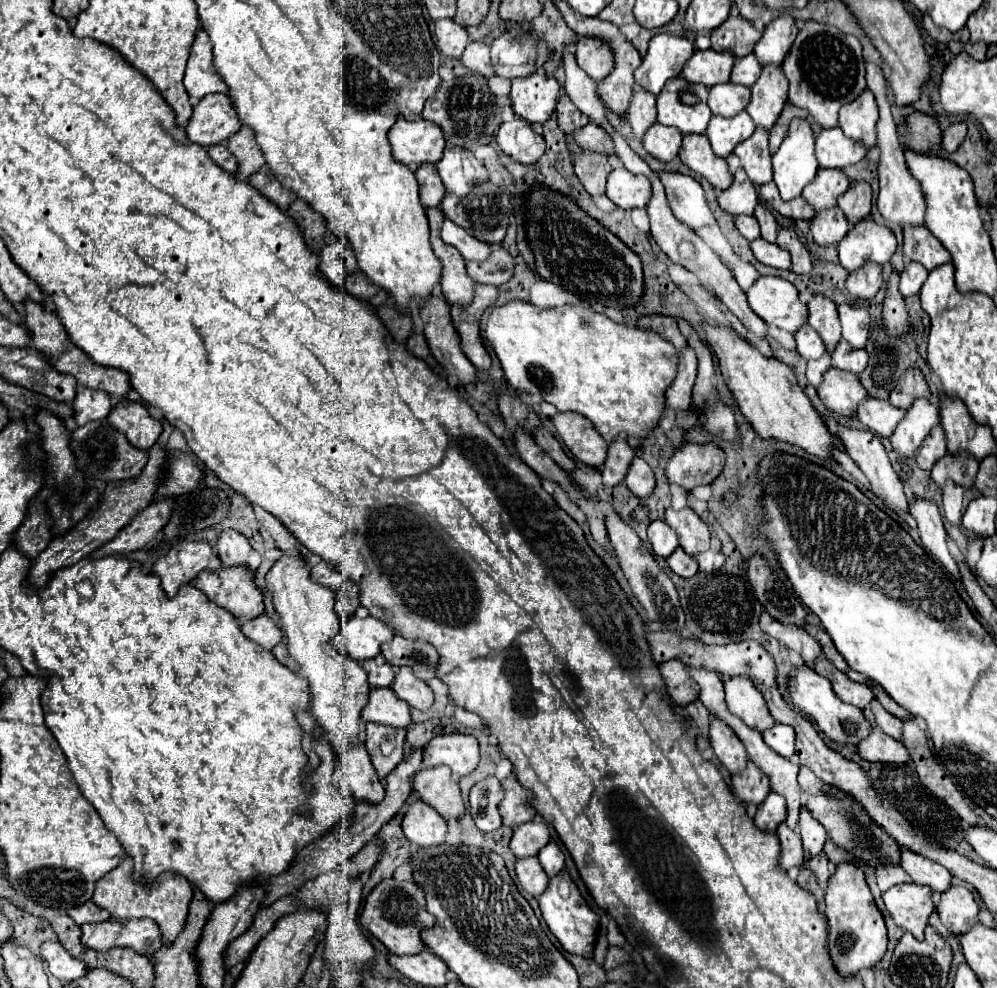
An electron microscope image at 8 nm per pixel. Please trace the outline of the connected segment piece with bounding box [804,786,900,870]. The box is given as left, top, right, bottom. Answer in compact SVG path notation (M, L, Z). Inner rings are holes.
M830 786L830 792L826 794L818 794L818 796L808 796L804 802L804 808L808 808L808 812L812 814L812 818L816 818L824 828L828 838L834 842L834 846L846 850L850 854L850 860L854 864L862 864L866 868L882 868L882 866L900 866L900 846L896 844L896 840L892 842L890 836L886 836L884 828L880 828L866 812L866 808L862 808L860 802L856 802L852 796L844 792L840 792L838 788Z

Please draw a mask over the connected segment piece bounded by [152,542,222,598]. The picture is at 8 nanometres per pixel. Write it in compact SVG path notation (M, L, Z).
M178 542L180 546L172 546L166 556L162 556L152 572L162 580L162 588L168 598L176 596L180 586L196 580L200 572L220 570L222 562L212 552L212 548L204 542Z

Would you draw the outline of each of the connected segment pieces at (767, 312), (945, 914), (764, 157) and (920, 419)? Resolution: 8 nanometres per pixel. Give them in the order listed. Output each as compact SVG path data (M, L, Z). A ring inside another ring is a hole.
M760 276L746 290L748 304L768 324L796 332L806 320L806 306L798 300L798 290L784 278Z
M952 886L942 892L936 910L942 924L954 934L964 934L978 922L978 904L974 900L974 894L964 886Z
M756 130L748 140L736 146L734 154L740 158L742 168L746 170L748 178L756 184L768 184L772 182L772 160L768 152L768 134L762 130Z
M914 400L912 408L906 412L906 418L896 426L890 436L892 448L904 458L916 458L920 444L924 444L928 432L940 424L940 414L934 402Z

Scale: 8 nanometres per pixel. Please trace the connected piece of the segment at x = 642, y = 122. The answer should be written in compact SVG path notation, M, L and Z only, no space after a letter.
M638 88L628 106L628 122L638 140L644 138L648 128L656 124L656 96Z

